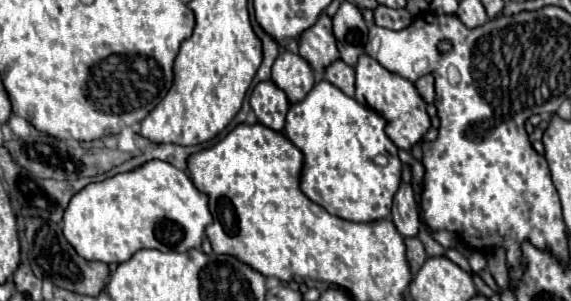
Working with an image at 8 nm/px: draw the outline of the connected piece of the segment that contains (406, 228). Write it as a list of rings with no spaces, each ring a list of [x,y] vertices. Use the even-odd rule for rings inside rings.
[[[401,182],[401,188],[395,194],[393,200],[393,224],[401,232],[403,238],[415,238],[421,230],[419,222],[419,212],[417,212],[417,202],[413,198],[411,184]]]

